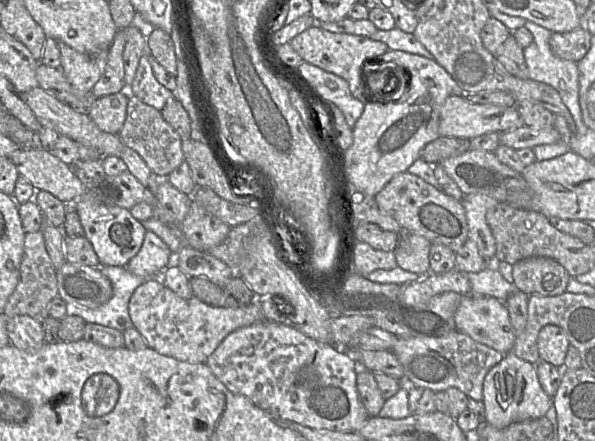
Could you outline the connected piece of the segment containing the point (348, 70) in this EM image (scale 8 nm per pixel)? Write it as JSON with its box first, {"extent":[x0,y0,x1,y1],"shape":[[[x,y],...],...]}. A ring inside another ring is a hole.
{"extent":[289,23,389,104],"shape":[[[316,23],[295,36],[289,43],[304,62],[346,80],[351,94],[364,104],[371,100],[364,74],[365,64],[368,62],[371,64],[389,50],[383,42],[371,40],[366,36],[329,32]]]}

